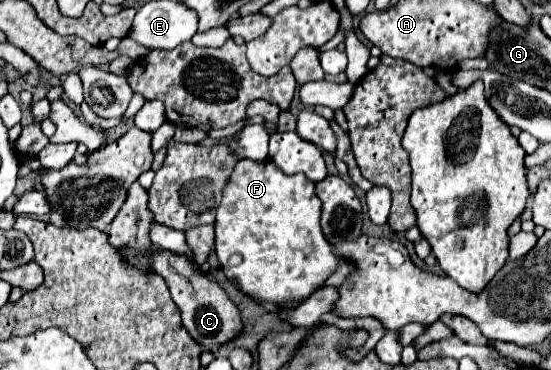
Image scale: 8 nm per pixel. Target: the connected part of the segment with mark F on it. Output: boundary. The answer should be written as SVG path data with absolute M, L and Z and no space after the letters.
M241 160L223 188L223 200L217 208L215 222L215 250L225 276L237 280L241 290L253 298L265 302L285 302L285 300L305 300L315 292L335 270L337 256L331 244L325 240L321 226L321 200L315 194L315 182L307 180L303 174L287 176L271 160L251 162Z

